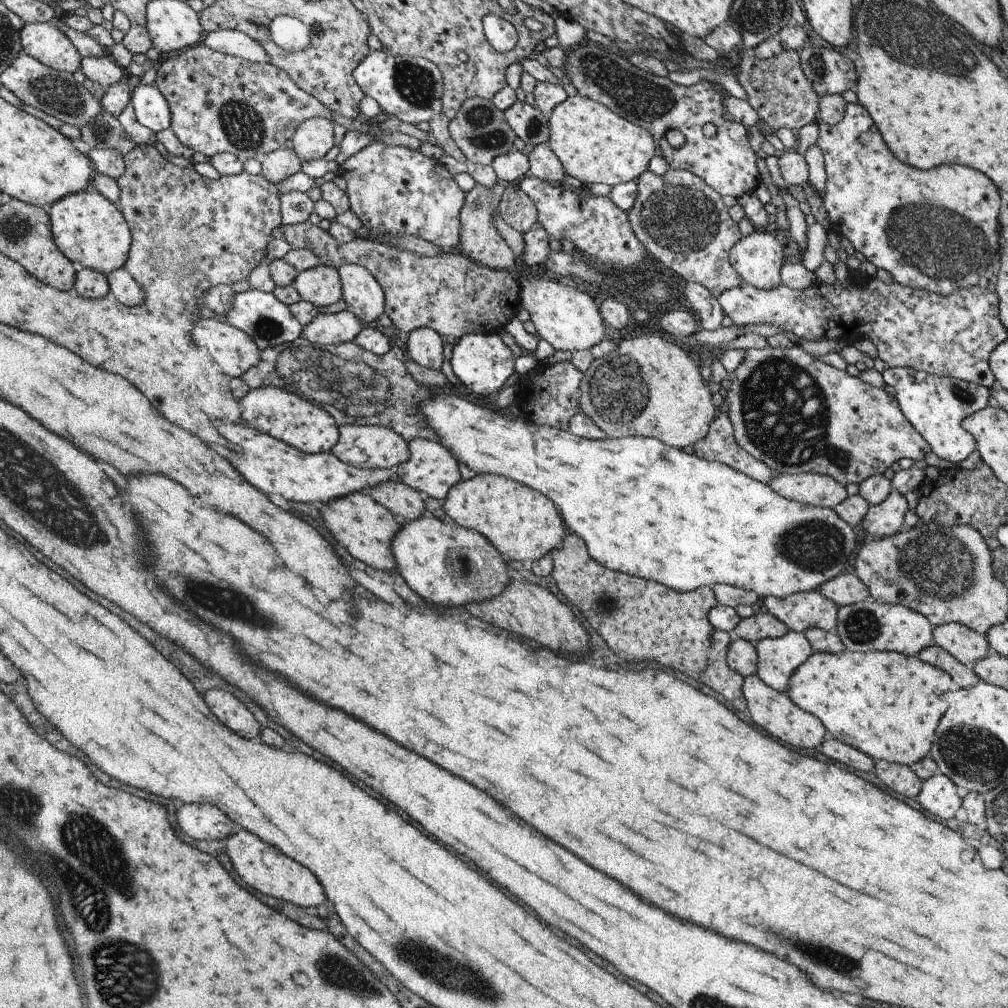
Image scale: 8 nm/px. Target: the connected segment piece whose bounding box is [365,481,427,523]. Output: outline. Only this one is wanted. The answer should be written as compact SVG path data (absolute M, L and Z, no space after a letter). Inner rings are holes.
M386 481L378 487L365 490L374 500L379 501L404 523L426 516L425 496L402 482Z

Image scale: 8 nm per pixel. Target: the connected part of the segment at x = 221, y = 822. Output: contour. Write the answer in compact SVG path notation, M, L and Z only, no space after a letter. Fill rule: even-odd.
M184 804L176 818L180 828L196 840L224 840L234 830L234 822L212 804Z

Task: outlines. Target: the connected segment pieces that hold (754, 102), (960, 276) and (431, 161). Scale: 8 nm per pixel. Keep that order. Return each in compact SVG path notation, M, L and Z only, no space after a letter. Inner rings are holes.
M783 50L767 59L745 53L735 75L748 95L748 104L758 113L759 118L775 131L779 128L798 130L817 120L820 96L806 78L797 51Z
M847 103L842 120L835 125L829 125L822 121L817 121L819 135L816 146L822 151L825 160L827 174L826 194L822 197L826 212L831 220L831 226L842 236L852 242L852 246L858 252L864 254L865 259L872 262L877 269L888 271L892 280L900 284L912 287L913 289L924 289L928 292L939 295L949 295L958 289L978 285L980 278L985 274L986 268L992 263L994 254L998 254L1001 248L1001 238L998 236L1001 225L998 221L1000 210L1003 207L1000 202L1000 193L997 186L983 172L961 164L945 164L928 170L919 169L909 164L904 164L898 160L888 145L884 142L883 136L877 129L876 123L871 119L868 111L860 103ZM870 134L868 142L862 142L862 136Z
M372 141L339 168L338 173L346 180L350 210L374 234L410 234L444 250L457 250L461 235L459 214L467 193L438 159L427 157L419 149Z

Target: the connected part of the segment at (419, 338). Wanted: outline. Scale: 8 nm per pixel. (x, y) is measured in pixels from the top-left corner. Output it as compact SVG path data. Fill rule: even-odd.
M420 327L407 335L405 351L407 358L416 361L420 366L440 371L445 359L444 345L444 340L434 329Z

